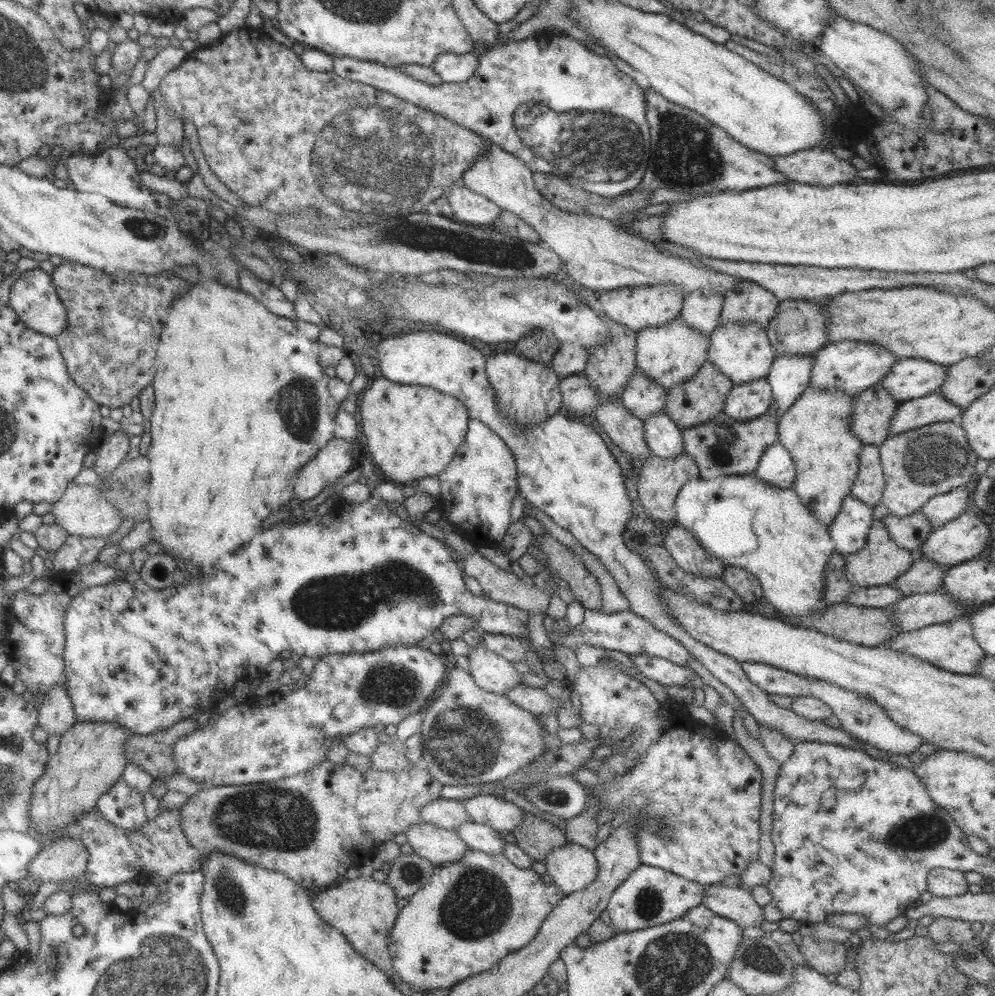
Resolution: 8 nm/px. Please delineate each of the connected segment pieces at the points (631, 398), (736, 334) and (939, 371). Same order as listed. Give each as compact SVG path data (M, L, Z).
M637 368L628 380L628 387L620 397L621 404L633 416L646 421L648 417L665 411L667 392Z
M721 324L710 334L707 362L714 364L734 385L764 378L775 358L776 352L770 344L767 330L760 324Z
M902 358L890 367L880 382L896 401L908 401L938 393L948 367L921 358Z

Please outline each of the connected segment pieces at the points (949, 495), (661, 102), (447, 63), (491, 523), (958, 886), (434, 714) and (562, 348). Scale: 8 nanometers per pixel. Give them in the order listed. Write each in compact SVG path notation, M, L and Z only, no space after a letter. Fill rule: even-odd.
M962 486L933 496L921 511L928 517L930 525L936 529L964 513L968 508L968 500L970 494L966 486Z
M654 89L644 90L646 120L650 125L649 163L637 190L665 188L677 192L716 194L746 191L788 182L774 167L774 159L734 140L723 128L689 108L674 104Z
M468 52L464 55L442 54L432 64L434 72L447 83L464 82L468 80L478 68L479 56L475 52Z
M471 420L464 442L460 444L448 467L438 474L441 490L438 496L438 508L443 513L447 513L448 518L454 523L454 527L456 525L465 540L475 546L492 546L502 550L503 539L512 524L510 506L512 506L514 496L520 494L517 476L515 457L507 448L504 440L501 440L496 432L493 432L480 420Z
M934 868L927 877L927 892L940 898L954 897L966 893L969 884L958 870Z
M452 666L444 684L425 708L421 728L423 765L444 785L477 785L504 780L548 750L543 730L535 714L521 709L505 695L480 688L469 672Z
M576 342L561 343L550 364L561 379L583 372L587 367L588 349Z

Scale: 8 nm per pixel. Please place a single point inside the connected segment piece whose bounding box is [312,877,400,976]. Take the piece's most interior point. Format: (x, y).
(364, 911)

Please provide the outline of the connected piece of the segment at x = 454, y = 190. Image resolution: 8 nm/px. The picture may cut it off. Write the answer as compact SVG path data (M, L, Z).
M456 182L446 193L454 218L470 225L492 225L502 209L485 196L465 188Z

